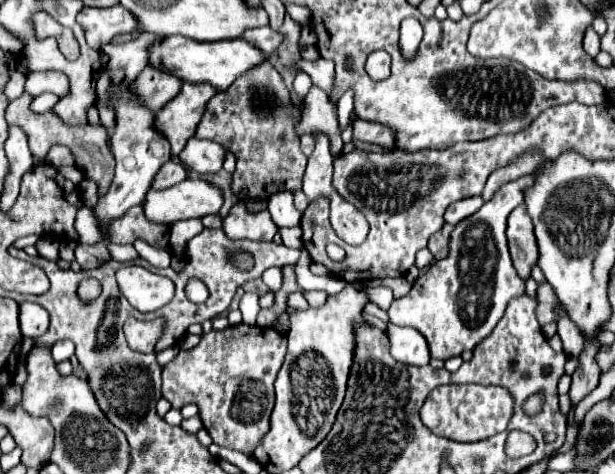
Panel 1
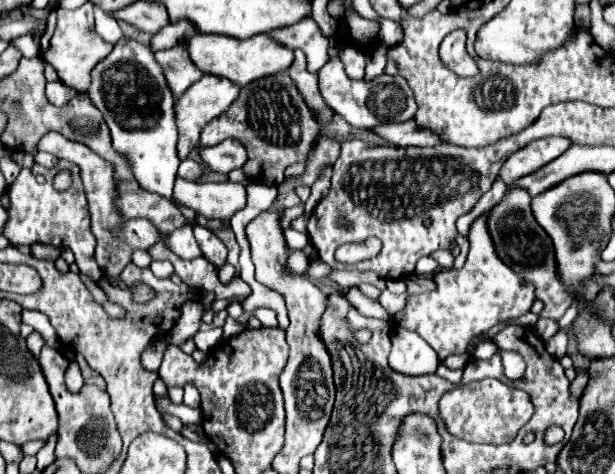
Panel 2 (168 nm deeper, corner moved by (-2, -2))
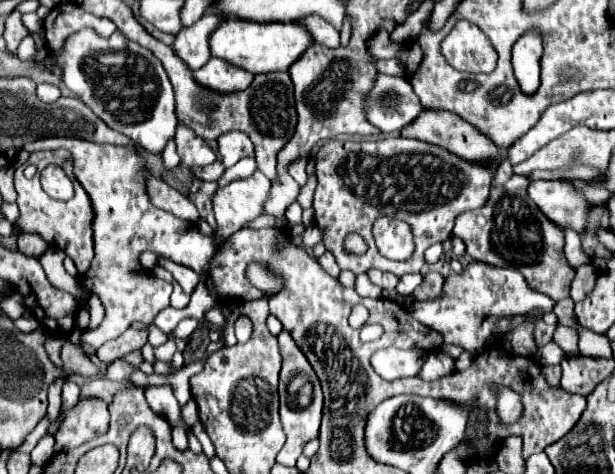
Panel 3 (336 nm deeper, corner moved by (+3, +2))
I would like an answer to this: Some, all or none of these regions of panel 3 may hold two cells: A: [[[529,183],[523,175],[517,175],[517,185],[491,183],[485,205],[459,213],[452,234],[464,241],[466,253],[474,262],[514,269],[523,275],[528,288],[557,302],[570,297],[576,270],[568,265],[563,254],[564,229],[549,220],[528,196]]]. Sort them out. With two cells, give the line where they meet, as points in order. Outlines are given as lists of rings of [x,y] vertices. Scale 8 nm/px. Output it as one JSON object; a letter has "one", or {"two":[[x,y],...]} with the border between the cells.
{"A":"one"}

